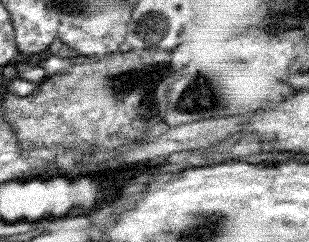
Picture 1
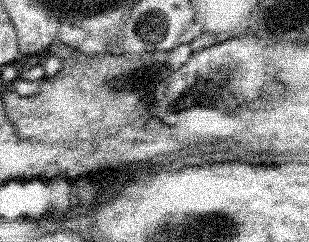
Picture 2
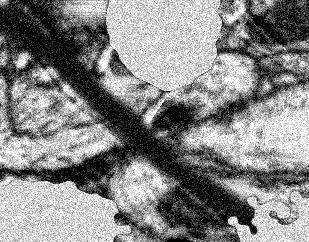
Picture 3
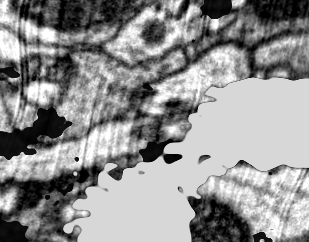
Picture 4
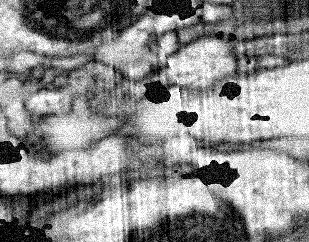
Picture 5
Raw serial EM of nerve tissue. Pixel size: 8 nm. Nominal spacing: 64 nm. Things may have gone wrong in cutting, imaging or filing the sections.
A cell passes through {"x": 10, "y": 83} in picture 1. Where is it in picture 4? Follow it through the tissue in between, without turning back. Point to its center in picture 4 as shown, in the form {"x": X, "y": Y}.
{"x": 44, "y": 94}

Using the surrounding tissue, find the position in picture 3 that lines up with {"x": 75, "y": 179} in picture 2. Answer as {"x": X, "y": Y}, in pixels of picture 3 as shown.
{"x": 81, "y": 166}

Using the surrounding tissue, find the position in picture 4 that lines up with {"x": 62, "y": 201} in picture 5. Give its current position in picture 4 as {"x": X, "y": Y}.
{"x": 53, "y": 188}

